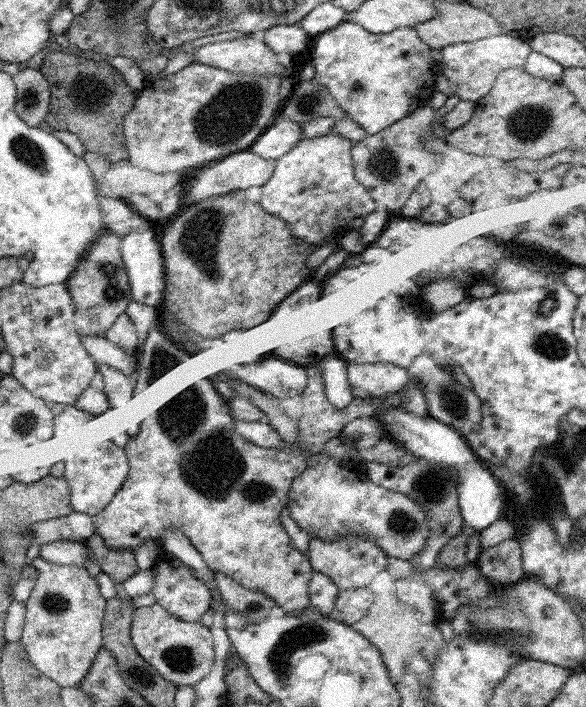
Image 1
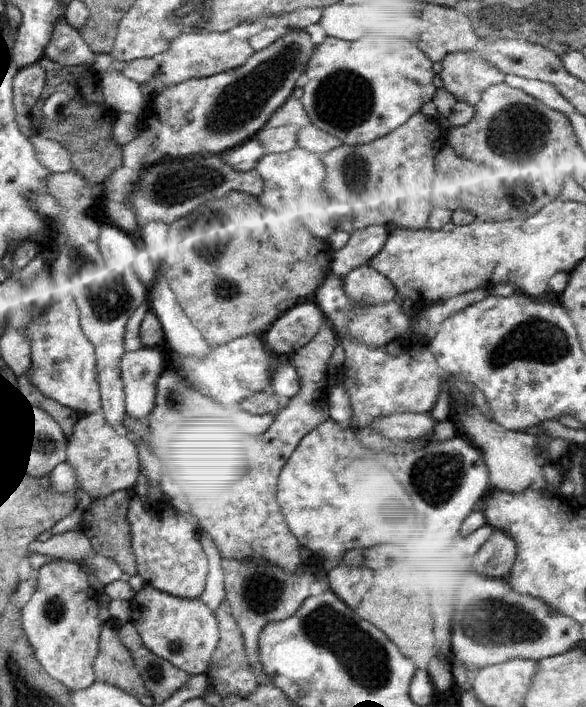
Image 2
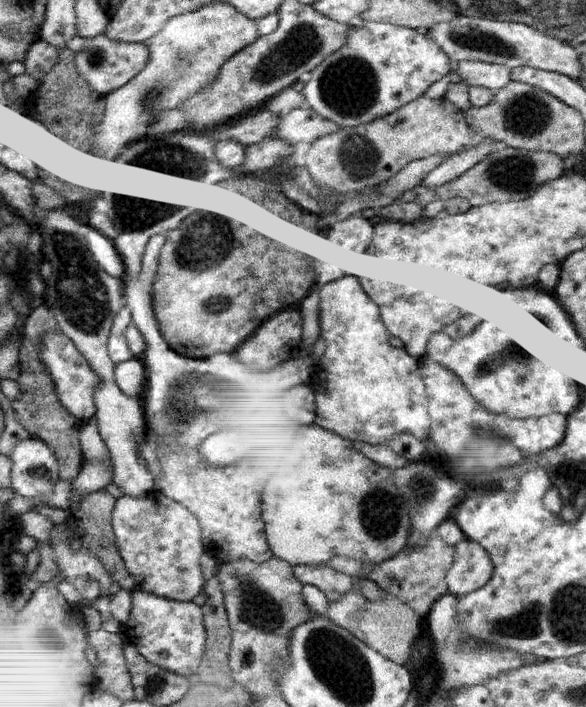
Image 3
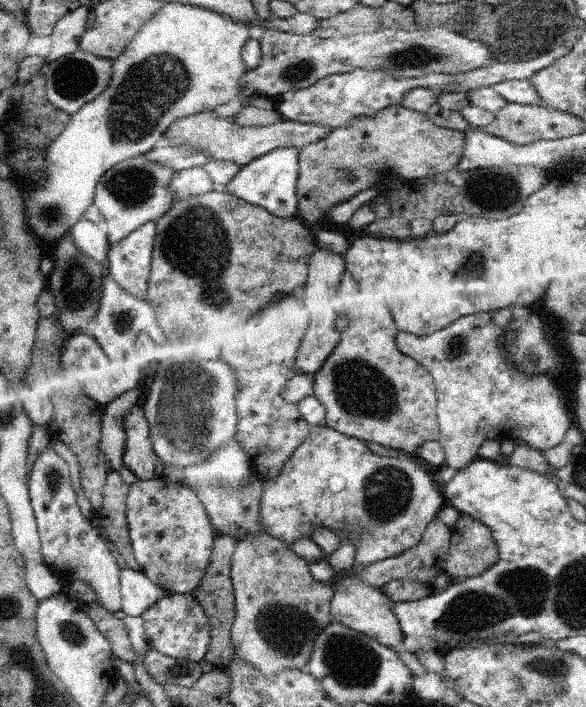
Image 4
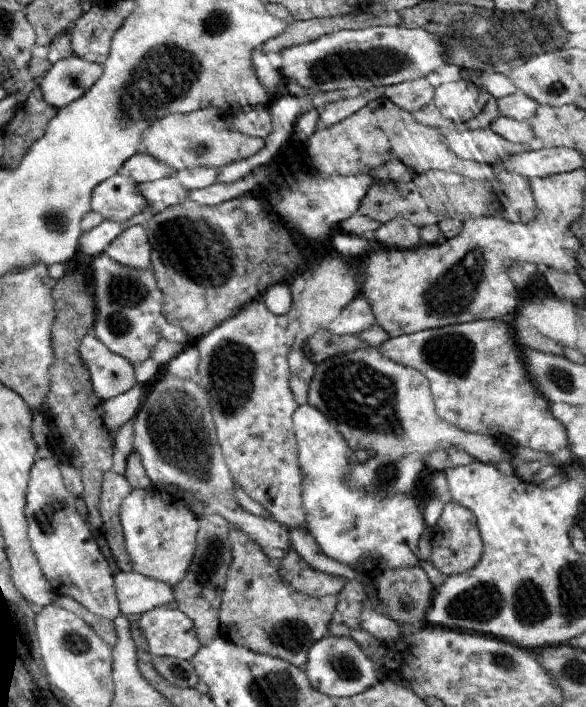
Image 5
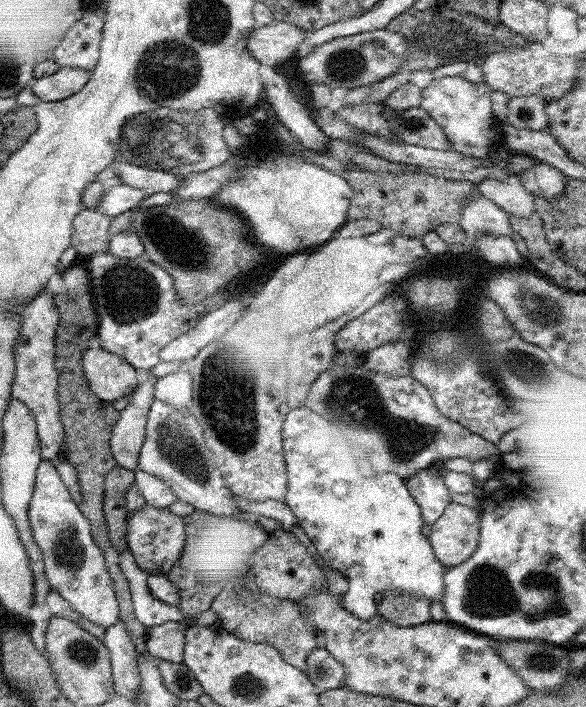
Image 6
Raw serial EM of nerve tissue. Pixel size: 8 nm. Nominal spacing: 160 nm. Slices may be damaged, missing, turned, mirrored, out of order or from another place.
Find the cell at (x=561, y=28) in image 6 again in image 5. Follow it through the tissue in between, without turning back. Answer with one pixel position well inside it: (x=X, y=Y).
(x=576, y=7)

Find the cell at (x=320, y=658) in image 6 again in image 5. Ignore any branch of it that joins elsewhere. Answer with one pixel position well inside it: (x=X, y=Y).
(x=338, y=667)

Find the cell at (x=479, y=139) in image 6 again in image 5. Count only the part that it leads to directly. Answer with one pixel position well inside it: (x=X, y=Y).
(x=459, y=101)

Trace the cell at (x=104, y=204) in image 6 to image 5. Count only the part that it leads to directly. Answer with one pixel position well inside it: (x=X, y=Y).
(x=170, y=191)

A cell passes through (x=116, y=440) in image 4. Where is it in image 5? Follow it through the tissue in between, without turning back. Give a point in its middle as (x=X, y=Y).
(x=119, y=410)

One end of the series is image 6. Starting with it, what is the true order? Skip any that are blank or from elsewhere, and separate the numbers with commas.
6, 5, 4, 3, 2, 1

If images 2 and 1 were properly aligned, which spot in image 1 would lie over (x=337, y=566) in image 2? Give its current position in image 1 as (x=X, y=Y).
(x=335, y=575)

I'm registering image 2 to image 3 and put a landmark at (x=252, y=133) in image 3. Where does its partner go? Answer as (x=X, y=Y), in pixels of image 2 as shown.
(x=240, y=148)

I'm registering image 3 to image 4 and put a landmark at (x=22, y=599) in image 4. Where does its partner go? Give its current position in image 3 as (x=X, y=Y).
(x=10, y=614)

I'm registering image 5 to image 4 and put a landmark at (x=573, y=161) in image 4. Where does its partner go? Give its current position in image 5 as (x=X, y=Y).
(x=579, y=160)

